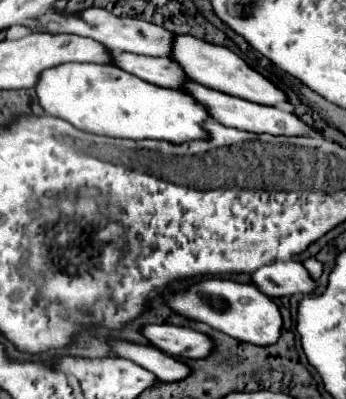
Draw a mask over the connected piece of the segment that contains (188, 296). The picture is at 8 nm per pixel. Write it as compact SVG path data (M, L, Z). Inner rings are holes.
M204 278L184 290L162 294L166 306L188 320L204 322L210 328L224 332L240 342L256 344L256 346L270 346L280 338L282 316L278 306L264 296L254 284L240 284L228 278Z

